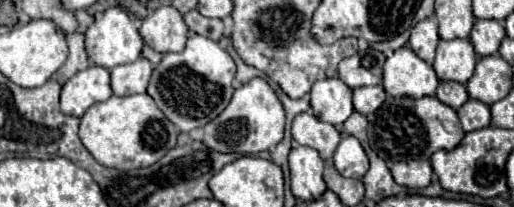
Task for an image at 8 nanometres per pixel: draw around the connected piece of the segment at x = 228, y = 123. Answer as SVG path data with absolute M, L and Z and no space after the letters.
M254 78L240 86L230 104L216 116L216 120L204 126L202 142L216 152L238 152L238 154L258 154L276 146L284 134L284 108L270 84L264 78Z

